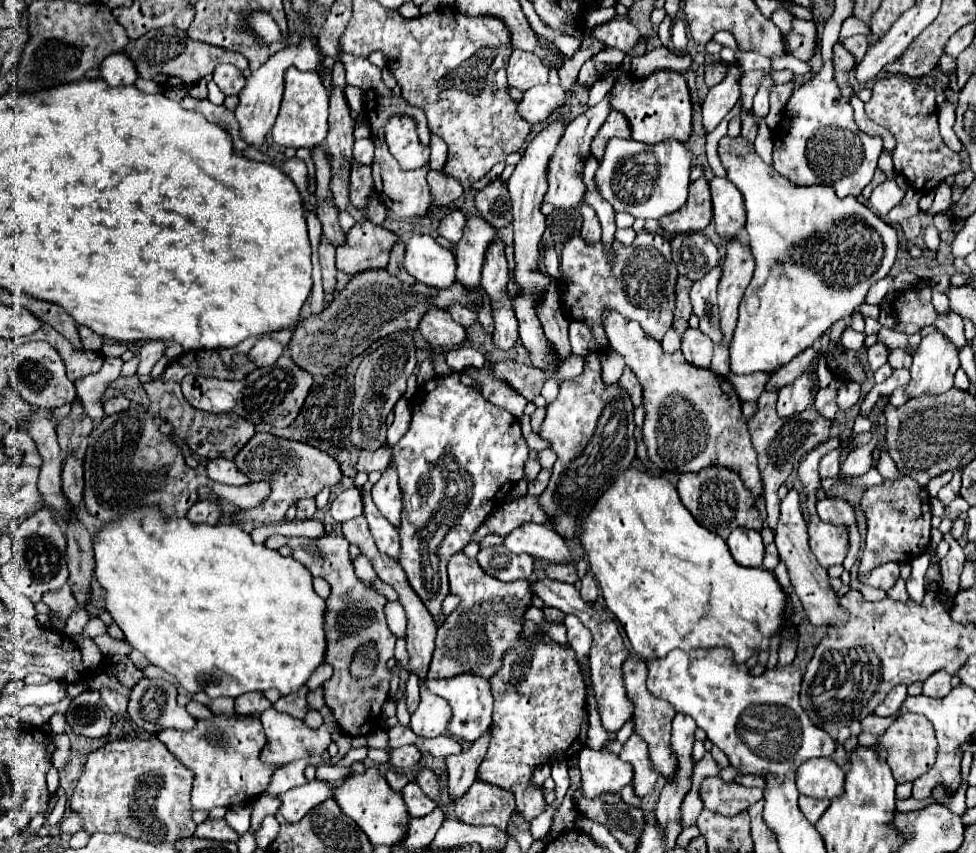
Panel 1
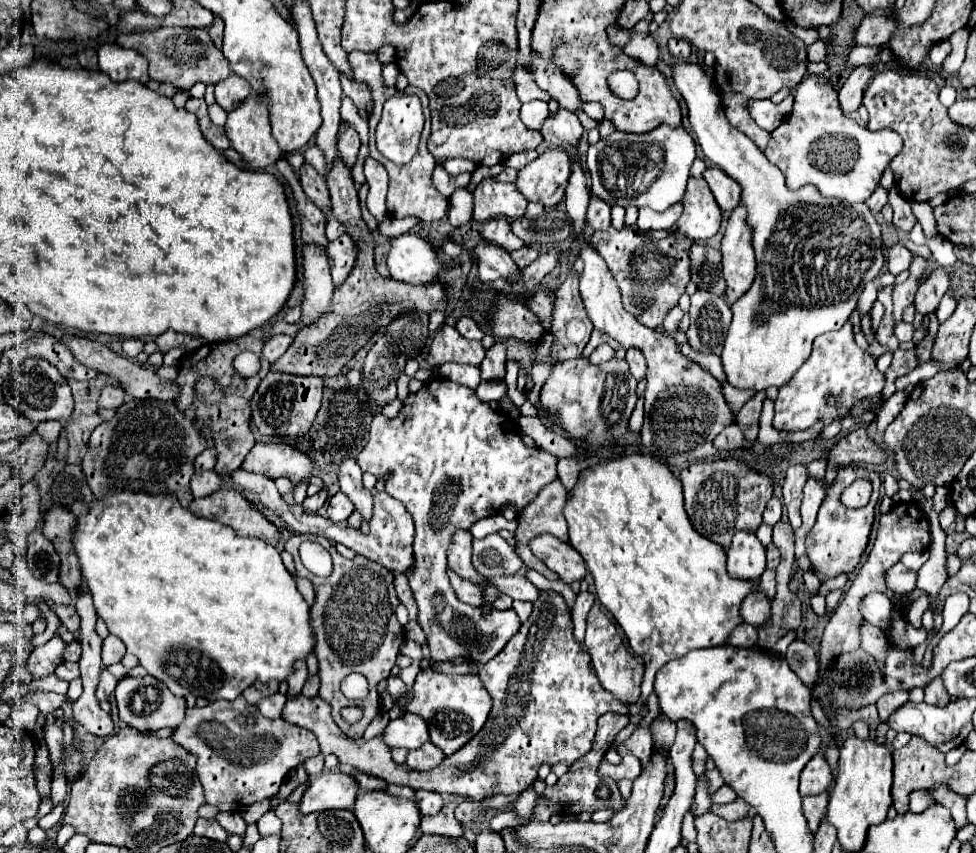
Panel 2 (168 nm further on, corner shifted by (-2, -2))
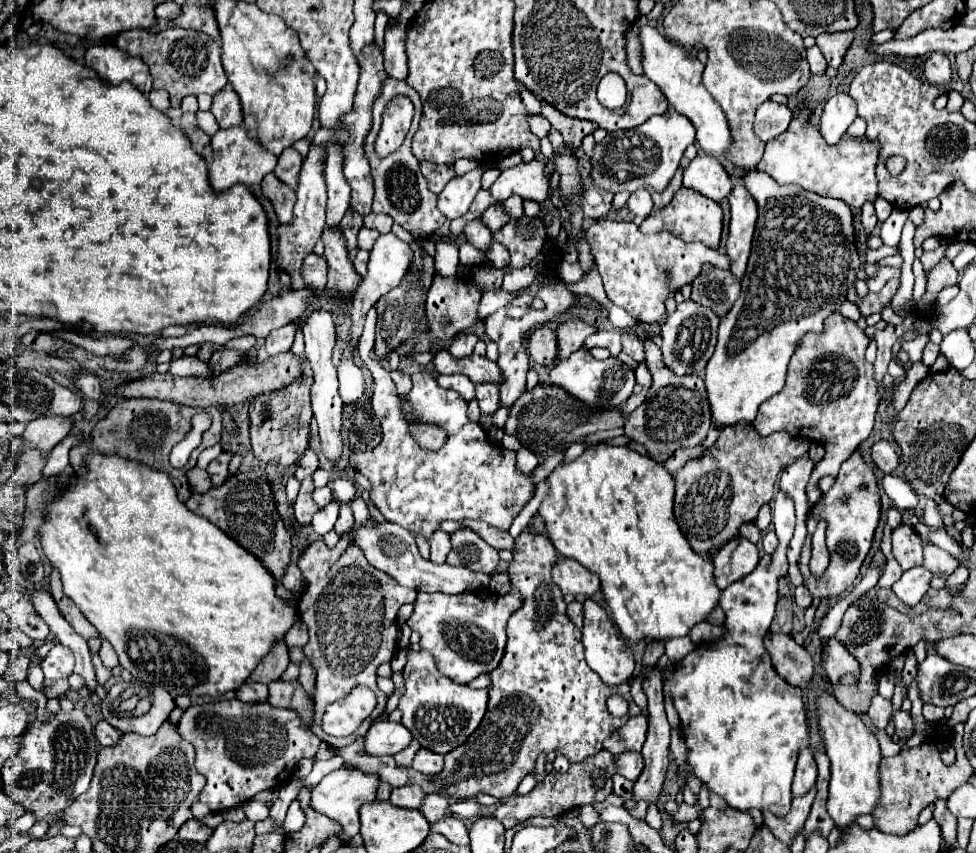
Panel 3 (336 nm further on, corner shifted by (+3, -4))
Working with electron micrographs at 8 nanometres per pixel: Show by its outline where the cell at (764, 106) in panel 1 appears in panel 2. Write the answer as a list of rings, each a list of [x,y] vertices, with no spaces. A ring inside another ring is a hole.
[[[681,61],[671,65],[673,85],[687,103],[689,123],[697,135],[697,141],[705,157],[733,177],[743,193],[741,199],[749,211],[747,223],[753,229],[753,249],[757,257],[757,275],[749,291],[731,305],[733,321],[723,345],[721,361],[727,383],[737,389],[763,391],[771,385],[785,385],[797,373],[797,369],[811,355],[815,337],[841,329],[863,293],[867,281],[875,279],[885,263],[881,251],[881,229],[875,215],[865,203],[845,203],[839,199],[823,197],[813,185],[805,185],[797,191],[787,189],[783,173],[767,161],[757,145],[741,131],[737,131],[721,109],[721,99],[713,93],[713,77],[705,73],[705,67],[693,61]]]

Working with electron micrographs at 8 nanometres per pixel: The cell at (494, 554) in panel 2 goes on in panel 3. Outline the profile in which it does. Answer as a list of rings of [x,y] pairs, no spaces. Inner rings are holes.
[[[460,529],[452,533],[452,551],[448,555],[448,565],[464,565],[480,573],[496,573],[500,557],[494,547],[490,547],[472,529]]]

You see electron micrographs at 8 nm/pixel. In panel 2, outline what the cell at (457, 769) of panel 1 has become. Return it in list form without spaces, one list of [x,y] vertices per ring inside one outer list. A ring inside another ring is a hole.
[[[447,803],[437,815],[421,819],[421,831],[427,835],[445,835],[445,837],[463,837],[465,827],[453,815],[455,803]]]

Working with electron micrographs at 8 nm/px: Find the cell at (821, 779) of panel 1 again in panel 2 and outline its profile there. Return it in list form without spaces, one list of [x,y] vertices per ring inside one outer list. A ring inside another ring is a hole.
[[[817,753],[803,769],[801,773],[801,787],[799,793],[801,797],[805,795],[819,795],[823,791],[827,791],[833,783],[833,775],[831,769],[827,765],[827,761],[823,759],[823,753]]]

